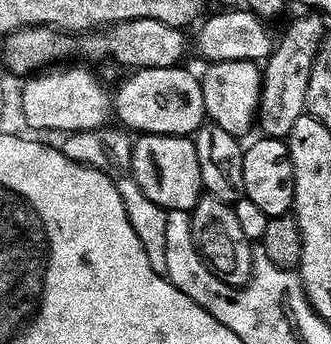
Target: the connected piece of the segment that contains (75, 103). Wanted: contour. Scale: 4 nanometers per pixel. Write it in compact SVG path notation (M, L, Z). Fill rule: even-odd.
M62 65L29 76L22 84L22 105L29 130L93 131L107 124L110 97L91 71L84 67Z

